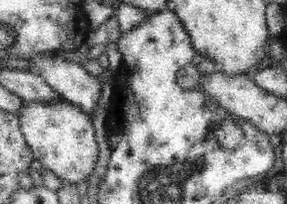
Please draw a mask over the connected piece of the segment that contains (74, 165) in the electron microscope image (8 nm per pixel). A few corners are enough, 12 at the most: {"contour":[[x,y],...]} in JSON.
{"contour":[[67,101],[27,102],[27,144],[62,182],[99,163],[92,116]]}

